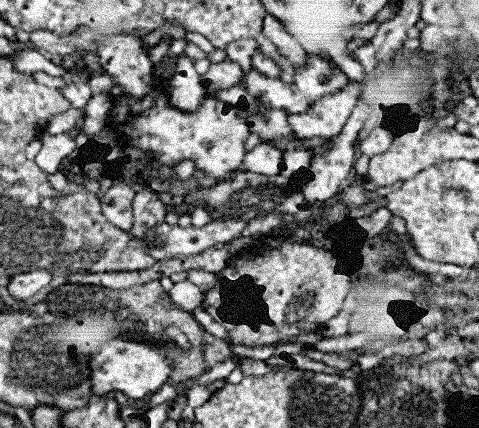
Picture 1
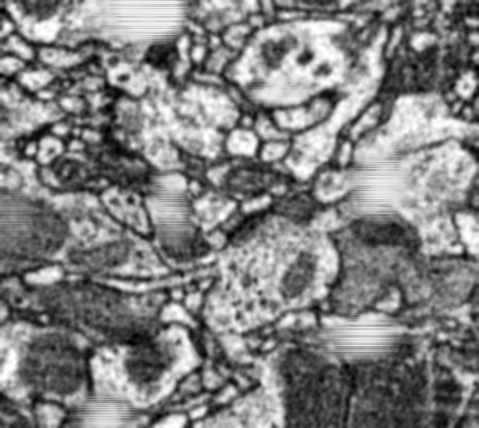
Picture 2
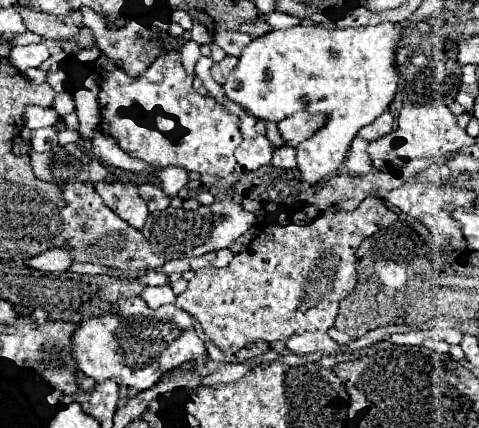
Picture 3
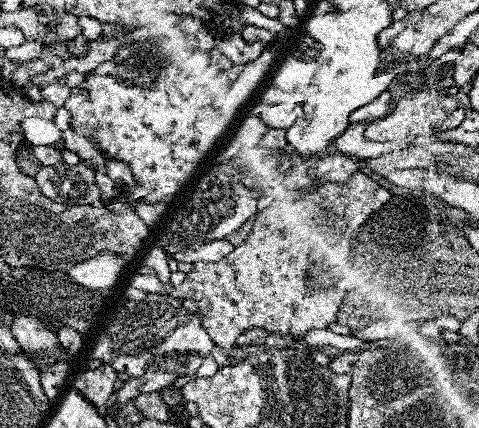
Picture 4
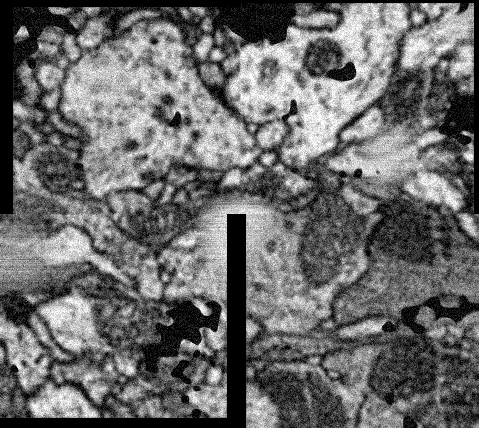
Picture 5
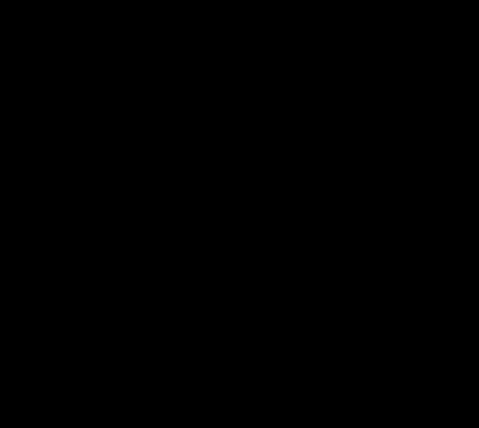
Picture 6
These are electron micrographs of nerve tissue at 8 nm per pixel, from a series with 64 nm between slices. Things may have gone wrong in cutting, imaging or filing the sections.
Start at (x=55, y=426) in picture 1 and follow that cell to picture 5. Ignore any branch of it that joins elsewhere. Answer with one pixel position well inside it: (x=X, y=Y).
(x=31, y=361)

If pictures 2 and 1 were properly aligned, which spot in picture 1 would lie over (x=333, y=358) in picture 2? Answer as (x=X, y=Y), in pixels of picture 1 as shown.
(x=334, y=379)

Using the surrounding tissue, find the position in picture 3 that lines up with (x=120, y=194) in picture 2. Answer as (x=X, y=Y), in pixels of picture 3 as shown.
(x=117, y=187)

